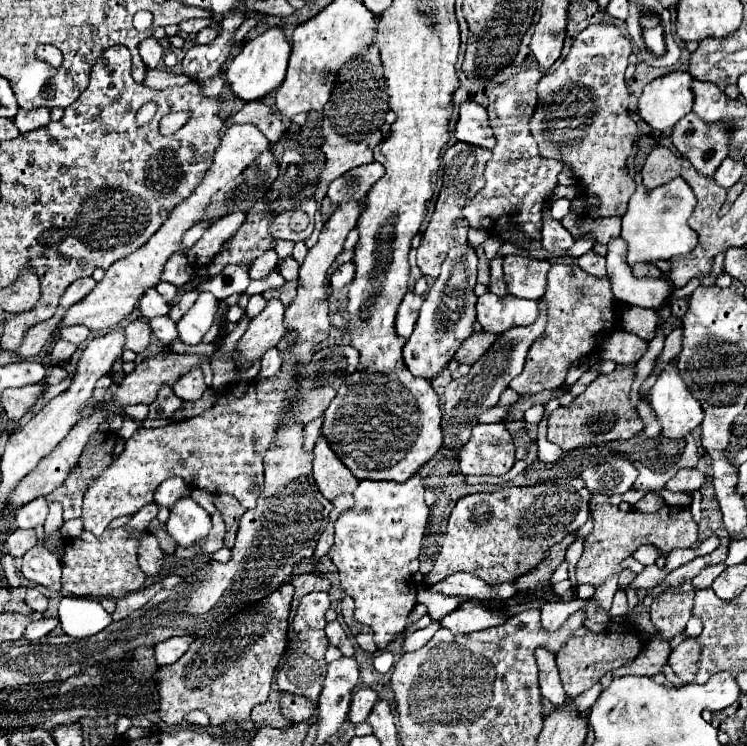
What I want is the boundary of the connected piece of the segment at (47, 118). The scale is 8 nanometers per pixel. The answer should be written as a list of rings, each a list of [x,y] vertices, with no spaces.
[[[21,108],[15,116],[15,124],[21,134],[43,128],[49,122],[51,122],[51,110],[47,110],[47,108],[37,108],[37,110],[23,110]]]

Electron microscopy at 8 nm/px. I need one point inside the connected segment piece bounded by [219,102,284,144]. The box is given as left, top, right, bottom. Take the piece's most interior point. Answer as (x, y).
(268, 121)

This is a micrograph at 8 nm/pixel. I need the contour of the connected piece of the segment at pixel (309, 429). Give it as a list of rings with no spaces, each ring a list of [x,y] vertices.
[[[323,416],[311,420],[311,422],[305,426],[305,448],[307,448],[307,450],[311,450],[311,448],[317,444],[321,424],[323,424]]]

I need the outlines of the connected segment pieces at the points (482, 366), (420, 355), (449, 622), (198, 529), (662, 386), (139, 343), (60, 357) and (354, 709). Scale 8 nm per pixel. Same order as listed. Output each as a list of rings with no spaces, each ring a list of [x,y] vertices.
[[[539,304],[539,318],[535,324],[531,326],[523,326],[523,328],[511,328],[505,334],[499,334],[499,340],[489,348],[487,354],[483,354],[473,366],[471,372],[463,378],[451,380],[451,384],[445,388],[445,410],[443,410],[443,420],[441,420],[441,428],[443,428],[443,452],[453,450],[453,440],[459,440],[461,444],[467,444],[473,426],[479,424],[479,416],[497,406],[501,392],[509,386],[509,382],[523,370],[525,364],[525,356],[531,348],[531,344],[543,334],[543,328],[547,324],[547,312],[543,312],[541,304]]]
[[[453,248],[443,266],[441,274],[429,290],[421,310],[419,320],[415,324],[413,334],[409,336],[403,348],[403,360],[413,376],[421,376],[427,380],[437,378],[449,360],[455,356],[455,350],[473,334],[475,324],[475,302],[477,296],[473,292],[477,284],[477,254],[473,248]]]
[[[465,602],[461,604],[455,612],[447,614],[441,620],[441,626],[451,630],[451,632],[477,632],[477,630],[485,630],[491,626],[499,626],[507,620],[509,616],[505,612],[495,612],[491,608],[485,608],[477,602]]]
[[[181,498],[173,504],[171,516],[165,526],[175,542],[181,548],[187,548],[207,536],[207,532],[211,530],[211,518],[197,502],[193,502],[191,498]]]
[[[667,364],[649,392],[649,402],[667,438],[683,438],[703,422],[703,410],[683,384],[675,364]]]
[[[135,320],[135,322],[129,322],[129,326],[125,328],[127,332],[127,342],[125,342],[125,348],[127,350],[133,350],[133,352],[143,352],[149,342],[151,342],[151,328],[147,322],[143,320]]]
[[[57,340],[57,342],[55,342],[55,348],[53,348],[53,352],[51,352],[51,362],[47,364],[47,370],[51,370],[53,364],[59,364],[59,362],[71,358],[75,350],[77,350],[75,344],[71,344],[71,342],[67,342],[67,340]]]
[[[359,688],[359,690],[355,692],[355,696],[353,696],[353,700],[351,700],[349,720],[351,720],[353,724],[365,722],[367,716],[369,716],[369,712],[371,712],[371,708],[373,708],[375,702],[377,702],[377,698],[379,698],[379,696],[377,696],[375,690],[371,690],[371,688]]]

